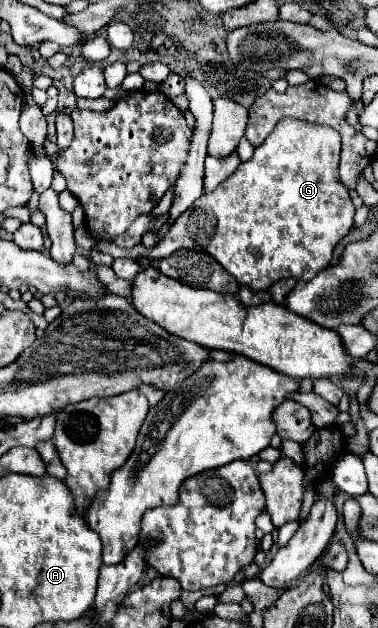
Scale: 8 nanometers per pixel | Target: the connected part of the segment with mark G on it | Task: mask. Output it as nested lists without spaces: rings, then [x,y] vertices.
[[[283,118],[265,138],[265,142],[255,148],[253,158],[239,164],[239,168],[225,182],[221,182],[213,194],[203,194],[199,200],[195,200],[195,206],[181,214],[181,218],[155,248],[143,248],[137,244],[133,246],[133,252],[137,256],[147,254],[147,258],[157,260],[173,254],[179,248],[195,246],[211,254],[229,274],[235,274],[239,284],[245,284],[255,292],[267,290],[281,278],[293,276],[297,280],[311,280],[331,264],[333,248],[353,228],[355,206],[349,198],[347,186],[343,186],[337,176],[339,152],[339,132],[327,126]]]

